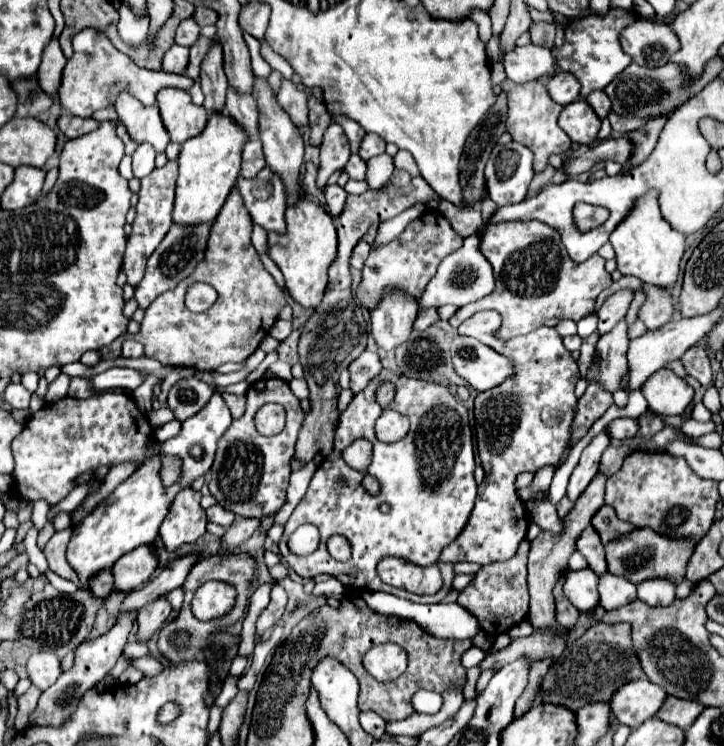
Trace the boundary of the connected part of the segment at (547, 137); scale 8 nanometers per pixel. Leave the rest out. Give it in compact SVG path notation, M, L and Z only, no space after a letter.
M529 81L525 85L507 83L505 85L509 93L509 117L507 117L507 131L513 135L513 141L519 141L527 145L535 153L535 171L541 171L547 165L547 157L551 153L565 153L571 147L571 139L567 133L557 125L557 117L561 111L561 105L555 103L547 87L539 81Z

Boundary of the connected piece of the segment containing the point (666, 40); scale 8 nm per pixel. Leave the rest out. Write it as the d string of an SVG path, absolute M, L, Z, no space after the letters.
M637 19L623 31L621 47L641 67L663 67L681 43L669 23Z

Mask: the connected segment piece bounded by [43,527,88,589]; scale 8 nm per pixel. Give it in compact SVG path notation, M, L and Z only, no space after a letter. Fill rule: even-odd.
M69 527L69 529L63 529L63 531L59 531L59 533L55 533L55 535L51 537L51 541L45 545L43 553L45 553L45 557L47 557L47 563L49 563L49 569L51 569L51 571L55 571L59 577L63 577L63 579L67 579L67 581L73 581L79 589L87 589L88 586L83 585L83 583L79 581L75 569L73 569L73 567L67 563L67 559L65 559L65 549L67 549L67 543L69 543L69 539L71 539L71 533L73 533L71 527Z

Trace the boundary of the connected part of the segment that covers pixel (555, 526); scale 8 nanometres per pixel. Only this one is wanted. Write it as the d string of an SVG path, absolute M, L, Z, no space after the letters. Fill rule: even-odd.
M548 500L543 501L541 504L536 506L531 514L530 521L535 522L542 530L555 531L559 533L562 529L562 520L558 516L556 507Z

